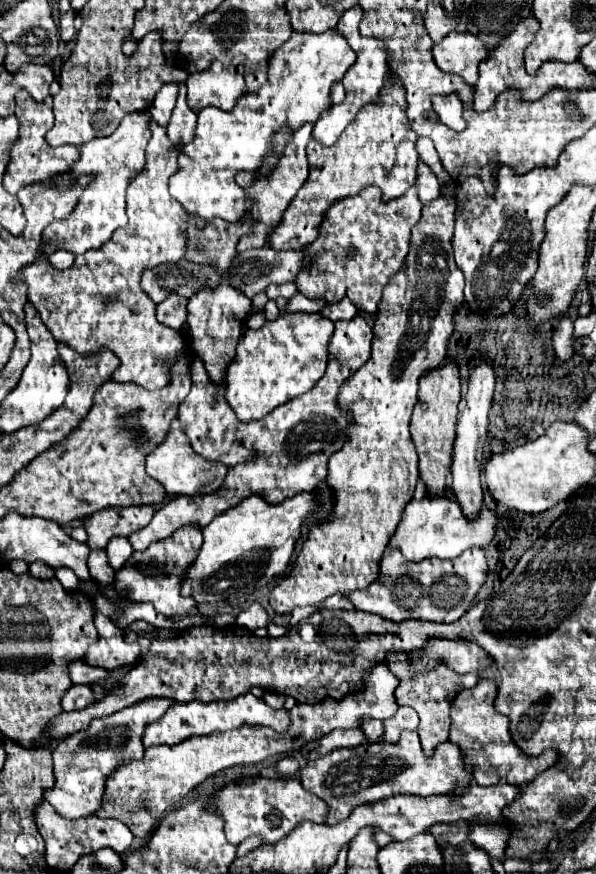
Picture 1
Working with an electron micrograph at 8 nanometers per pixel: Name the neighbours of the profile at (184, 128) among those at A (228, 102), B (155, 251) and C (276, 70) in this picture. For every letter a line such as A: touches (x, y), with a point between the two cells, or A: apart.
A: touches (187, 99)
B: touches (170, 139)
C: touches (194, 132)

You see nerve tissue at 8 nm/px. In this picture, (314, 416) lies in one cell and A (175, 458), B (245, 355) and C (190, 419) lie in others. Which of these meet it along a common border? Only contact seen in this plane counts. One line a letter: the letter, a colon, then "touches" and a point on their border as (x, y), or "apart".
A: touches (201, 493)
B: touches (317, 380)
C: touches (244, 446)

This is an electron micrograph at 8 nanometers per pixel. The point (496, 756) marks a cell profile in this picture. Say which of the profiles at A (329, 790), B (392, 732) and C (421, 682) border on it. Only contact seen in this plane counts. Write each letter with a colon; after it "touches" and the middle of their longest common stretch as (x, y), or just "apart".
A: touches (461, 759)
B: apart
C: touches (451, 721)

